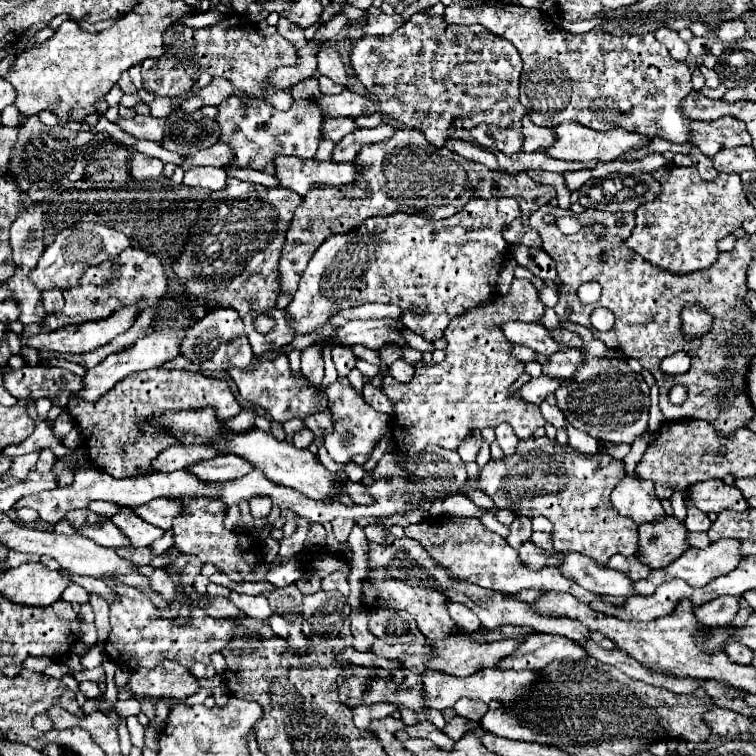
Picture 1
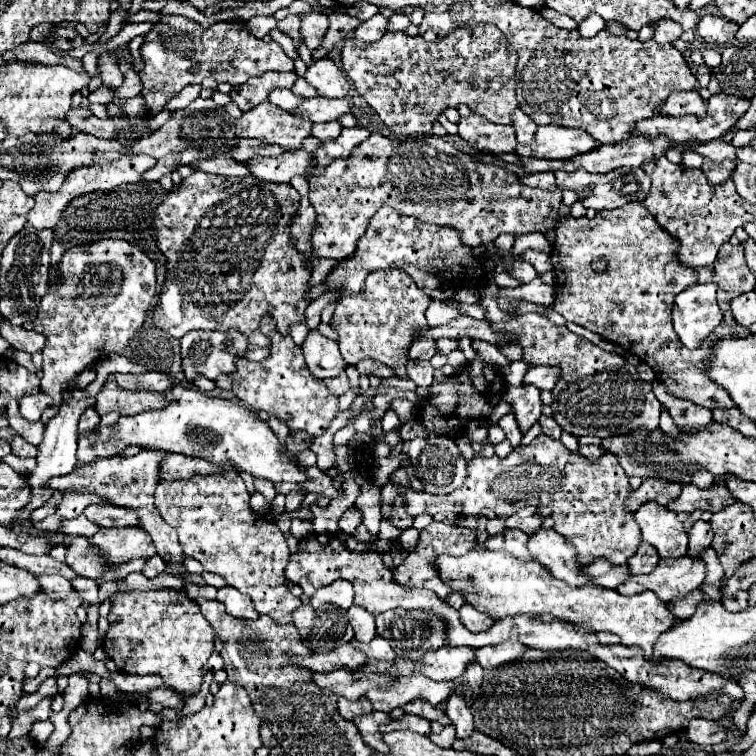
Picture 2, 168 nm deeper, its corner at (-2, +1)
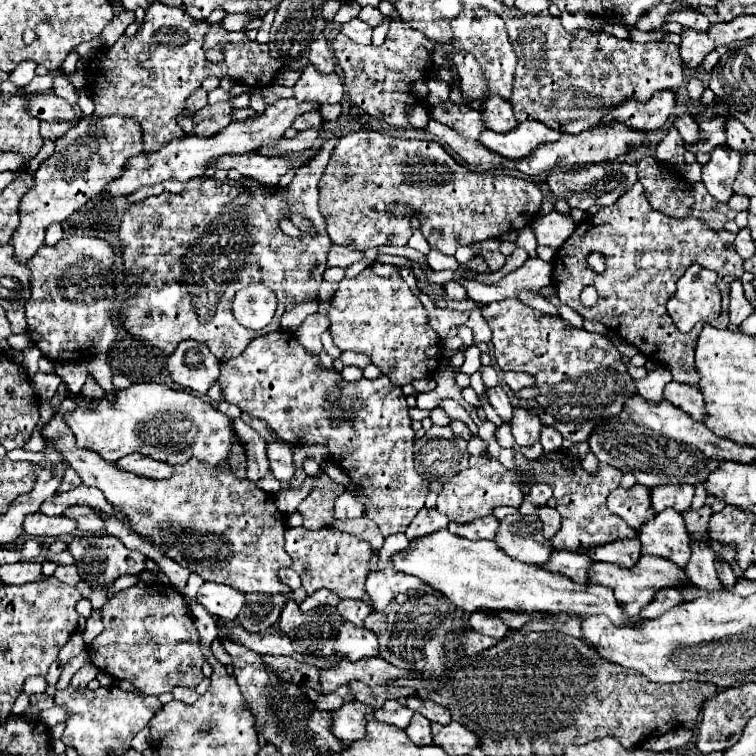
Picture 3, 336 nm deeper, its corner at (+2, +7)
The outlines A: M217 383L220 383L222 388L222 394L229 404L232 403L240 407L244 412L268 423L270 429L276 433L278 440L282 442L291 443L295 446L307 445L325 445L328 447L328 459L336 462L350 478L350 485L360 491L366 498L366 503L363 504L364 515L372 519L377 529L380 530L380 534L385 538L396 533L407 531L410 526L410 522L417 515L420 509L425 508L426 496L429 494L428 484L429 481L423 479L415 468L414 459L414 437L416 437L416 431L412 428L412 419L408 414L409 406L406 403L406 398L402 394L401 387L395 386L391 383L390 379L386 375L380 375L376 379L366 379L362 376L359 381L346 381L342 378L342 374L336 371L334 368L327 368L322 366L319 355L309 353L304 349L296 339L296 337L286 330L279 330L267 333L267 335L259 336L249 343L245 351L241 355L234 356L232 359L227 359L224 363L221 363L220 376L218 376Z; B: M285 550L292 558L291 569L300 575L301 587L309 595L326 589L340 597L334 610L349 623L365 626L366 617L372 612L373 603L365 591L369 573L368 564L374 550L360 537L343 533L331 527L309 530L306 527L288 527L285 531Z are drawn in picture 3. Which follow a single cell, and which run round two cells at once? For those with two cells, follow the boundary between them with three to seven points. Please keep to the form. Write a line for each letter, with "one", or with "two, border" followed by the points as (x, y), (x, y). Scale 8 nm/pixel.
A: one
B: two, border (341, 599), (344, 597), (358, 598), (365, 601), (371, 607)

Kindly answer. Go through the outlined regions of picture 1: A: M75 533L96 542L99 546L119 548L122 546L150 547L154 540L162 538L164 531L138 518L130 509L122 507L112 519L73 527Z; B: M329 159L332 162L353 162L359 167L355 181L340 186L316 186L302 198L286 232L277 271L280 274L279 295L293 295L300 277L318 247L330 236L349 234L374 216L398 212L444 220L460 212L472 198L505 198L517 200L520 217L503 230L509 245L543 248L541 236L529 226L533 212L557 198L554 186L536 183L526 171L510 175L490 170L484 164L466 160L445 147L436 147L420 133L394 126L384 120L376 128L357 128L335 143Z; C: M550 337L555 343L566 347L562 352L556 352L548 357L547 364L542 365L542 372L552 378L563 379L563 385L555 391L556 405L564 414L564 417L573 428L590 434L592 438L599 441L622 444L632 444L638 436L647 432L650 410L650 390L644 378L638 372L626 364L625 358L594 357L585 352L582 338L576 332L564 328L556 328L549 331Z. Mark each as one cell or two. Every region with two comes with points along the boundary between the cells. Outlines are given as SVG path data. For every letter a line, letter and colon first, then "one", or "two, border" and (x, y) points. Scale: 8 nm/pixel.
A: two, border (112, 519), (112, 522), (127, 539), (129, 545)
B: two, border (396, 127), (390, 137), (375, 143), (365, 144), (353, 161)
C: two, border (566, 349), (575, 348), (580, 353), (581, 364), (570, 376), (563, 380)

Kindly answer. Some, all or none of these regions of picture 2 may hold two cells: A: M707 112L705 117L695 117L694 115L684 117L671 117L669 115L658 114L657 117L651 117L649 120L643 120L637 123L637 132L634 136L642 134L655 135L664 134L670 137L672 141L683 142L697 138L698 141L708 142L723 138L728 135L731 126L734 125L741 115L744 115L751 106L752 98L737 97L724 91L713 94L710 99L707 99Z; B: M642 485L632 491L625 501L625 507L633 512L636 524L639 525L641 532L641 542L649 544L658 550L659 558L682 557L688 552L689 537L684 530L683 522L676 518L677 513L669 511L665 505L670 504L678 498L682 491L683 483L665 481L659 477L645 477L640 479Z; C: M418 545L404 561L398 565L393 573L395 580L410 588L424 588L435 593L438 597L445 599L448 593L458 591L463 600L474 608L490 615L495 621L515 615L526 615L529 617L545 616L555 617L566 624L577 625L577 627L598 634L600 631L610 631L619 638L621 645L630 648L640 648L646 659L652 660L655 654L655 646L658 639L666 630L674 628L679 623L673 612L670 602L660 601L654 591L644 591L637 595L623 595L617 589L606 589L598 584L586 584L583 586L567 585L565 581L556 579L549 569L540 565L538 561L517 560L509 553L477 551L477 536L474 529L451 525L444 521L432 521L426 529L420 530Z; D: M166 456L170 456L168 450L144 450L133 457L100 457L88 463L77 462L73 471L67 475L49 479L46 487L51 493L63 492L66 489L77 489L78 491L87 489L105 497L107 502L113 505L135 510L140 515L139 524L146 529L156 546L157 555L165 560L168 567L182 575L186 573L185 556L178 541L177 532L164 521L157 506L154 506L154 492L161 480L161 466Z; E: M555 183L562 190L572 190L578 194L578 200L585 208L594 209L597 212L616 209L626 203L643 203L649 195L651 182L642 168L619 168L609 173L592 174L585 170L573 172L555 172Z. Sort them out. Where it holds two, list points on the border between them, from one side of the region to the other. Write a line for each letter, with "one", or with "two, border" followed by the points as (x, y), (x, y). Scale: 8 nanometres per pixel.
A: one
B: two, border (664, 506), (652, 499), (643, 502), (634, 512)
C: two, border (475, 550), (470, 550), (463, 555), (441, 554), (434, 561), (438, 572), (453, 590)
D: one
E: one

